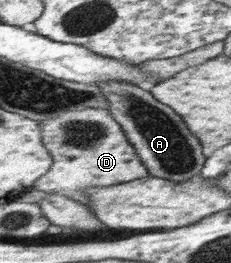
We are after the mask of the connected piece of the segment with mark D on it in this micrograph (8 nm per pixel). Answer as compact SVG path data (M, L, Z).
M105 108L79 111L55 111L51 119L40 121L44 143L54 157L51 170L35 183L34 189L69 197L91 207L85 190L95 187L119 186L149 176L137 148L130 142L122 124Z

